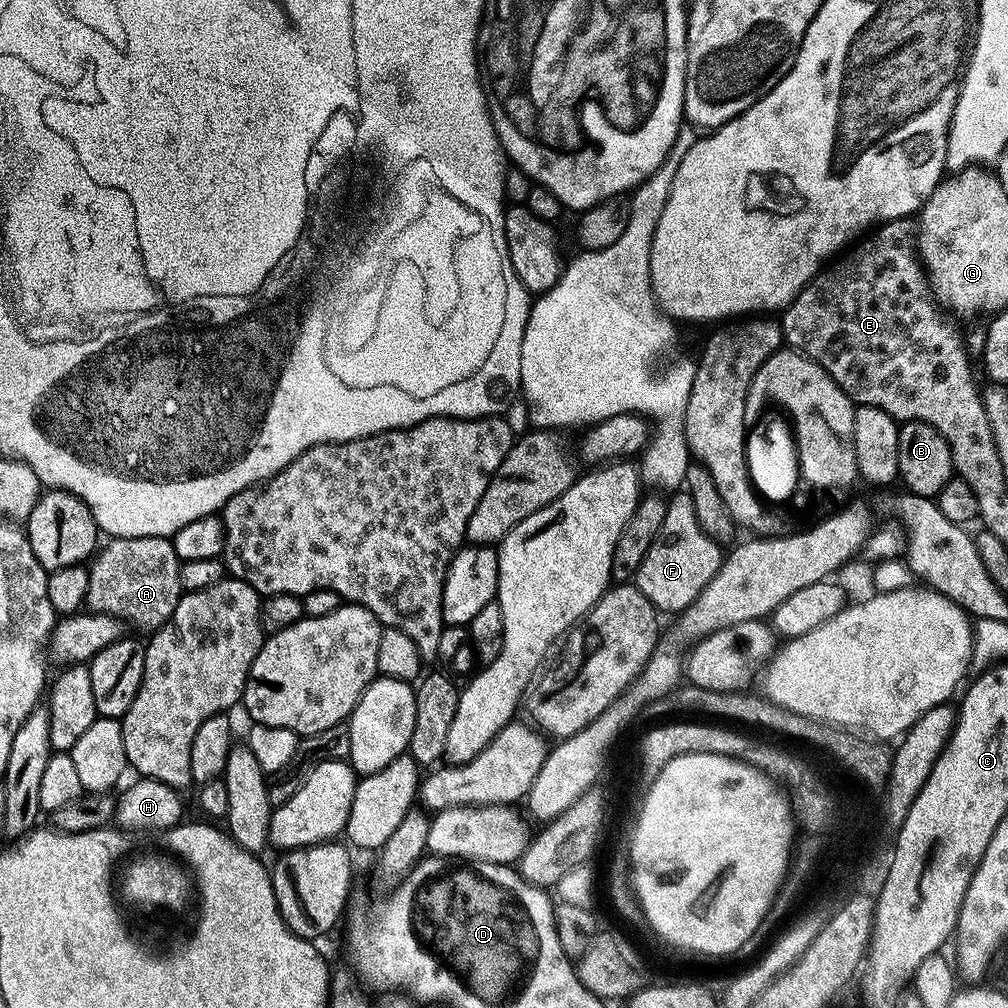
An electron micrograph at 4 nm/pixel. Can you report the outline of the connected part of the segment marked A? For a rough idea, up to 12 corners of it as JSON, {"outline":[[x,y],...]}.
{"outline":[[121,536],[88,568],[87,611],[159,630],[186,591],[167,536]]}

